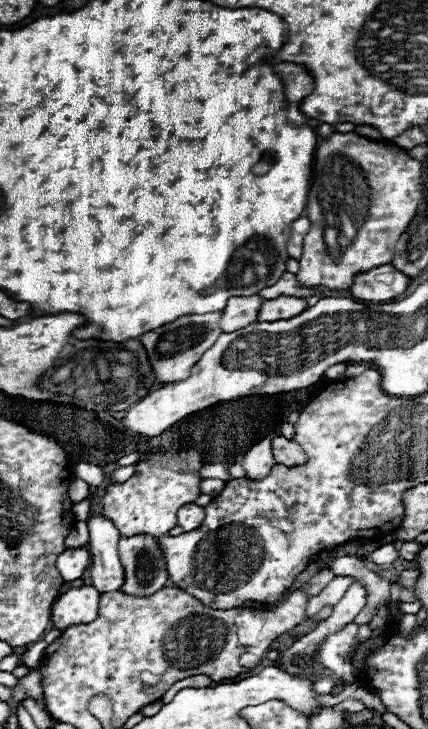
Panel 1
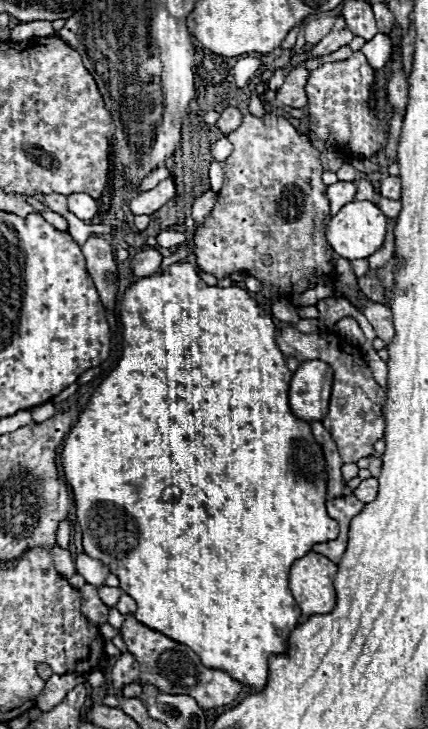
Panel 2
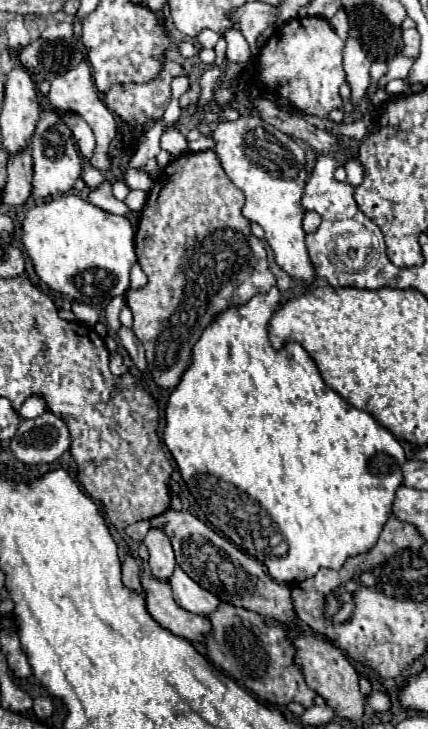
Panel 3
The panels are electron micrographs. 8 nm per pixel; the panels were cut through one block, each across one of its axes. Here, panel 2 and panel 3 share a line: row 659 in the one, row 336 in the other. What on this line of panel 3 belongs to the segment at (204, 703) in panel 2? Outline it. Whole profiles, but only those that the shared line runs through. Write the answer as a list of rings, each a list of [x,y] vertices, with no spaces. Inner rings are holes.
[[[214,150],[182,154],[160,170],[154,180],[134,240],[138,264],[148,276],[148,284],[130,288],[126,292],[126,304],[134,316],[132,332],[144,344],[148,370],[160,388],[172,390],[178,386],[182,372],[190,364],[192,346],[218,312],[226,310],[230,304],[244,304],[254,294],[264,294],[276,286],[276,278],[268,270],[266,250],[252,234],[250,222],[242,216],[242,206],[242,190],[222,172],[222,164],[218,164]]]

